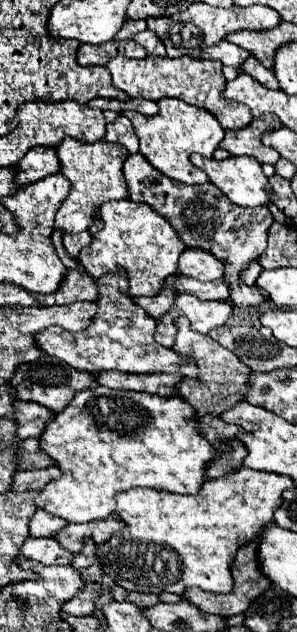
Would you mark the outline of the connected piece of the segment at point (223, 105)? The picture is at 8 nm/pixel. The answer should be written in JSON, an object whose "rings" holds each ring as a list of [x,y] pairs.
{"rings":[[[116,56],[108,62],[108,70],[112,72],[114,86],[124,90],[130,98],[146,98],[146,100],[162,100],[166,96],[180,98],[188,104],[196,104],[210,110],[224,130],[240,130],[248,126],[248,122],[252,122],[252,114],[244,104],[234,104],[224,98],[226,80],[222,74],[222,62],[198,60],[190,56],[182,58],[146,56],[142,60]]]}

